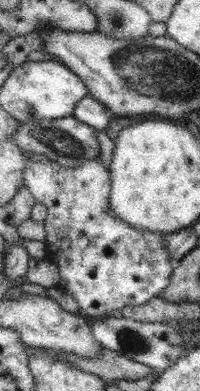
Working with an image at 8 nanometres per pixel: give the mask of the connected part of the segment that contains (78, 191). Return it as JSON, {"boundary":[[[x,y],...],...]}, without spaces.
{"boundary":[[[97,155],[75,168],[52,161],[29,161],[23,170],[23,185],[31,193],[34,202],[39,202],[46,208],[42,224],[46,259],[58,268],[59,285],[64,287],[76,303],[77,314],[88,322],[127,305],[144,305],[153,297],[159,296],[167,288],[172,270],[179,266],[179,260],[169,258],[164,247],[164,234],[129,226],[113,214],[109,206],[112,178],[107,169],[101,163],[101,156]]]}

